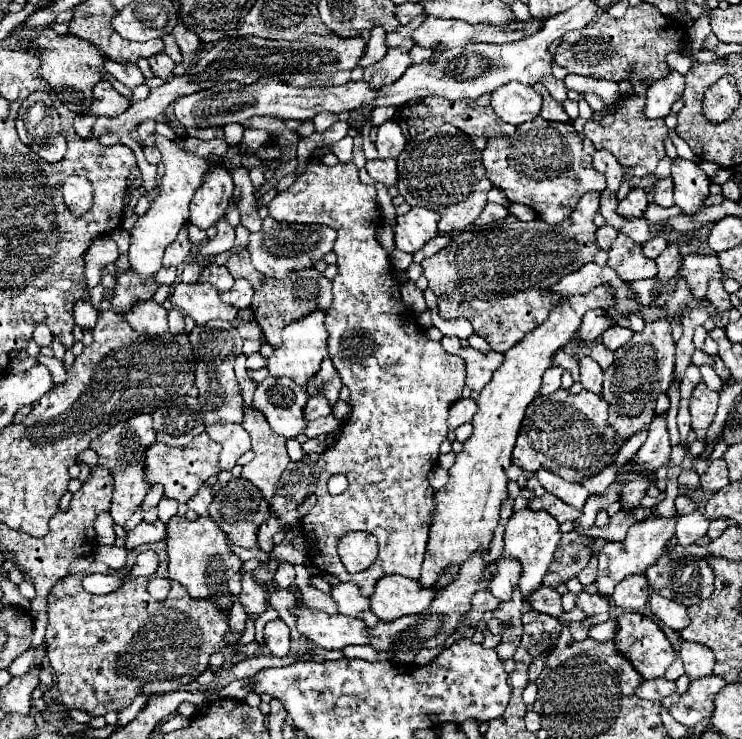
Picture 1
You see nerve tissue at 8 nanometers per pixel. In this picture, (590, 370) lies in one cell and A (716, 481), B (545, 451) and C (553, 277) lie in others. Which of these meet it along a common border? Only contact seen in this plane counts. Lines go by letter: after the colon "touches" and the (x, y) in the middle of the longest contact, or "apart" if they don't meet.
A: apart
B: touches (592, 392)
C: apart

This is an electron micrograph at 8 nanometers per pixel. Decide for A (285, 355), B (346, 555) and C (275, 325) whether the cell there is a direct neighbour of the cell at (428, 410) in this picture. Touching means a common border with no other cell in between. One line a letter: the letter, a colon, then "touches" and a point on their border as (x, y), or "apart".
A: touches (328, 334)
B: touches (341, 559)
C: touches (332, 296)

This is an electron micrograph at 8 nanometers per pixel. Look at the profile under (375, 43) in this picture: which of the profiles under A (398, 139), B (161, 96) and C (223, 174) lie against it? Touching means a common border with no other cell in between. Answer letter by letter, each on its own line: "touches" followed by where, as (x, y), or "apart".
A: apart
B: touches (362, 54)
C: apart

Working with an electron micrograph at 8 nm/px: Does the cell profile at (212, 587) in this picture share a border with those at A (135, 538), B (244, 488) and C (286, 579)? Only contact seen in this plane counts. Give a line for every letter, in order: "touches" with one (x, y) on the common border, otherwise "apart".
A: touches (167, 532)
B: touches (219, 526)
C: apart

